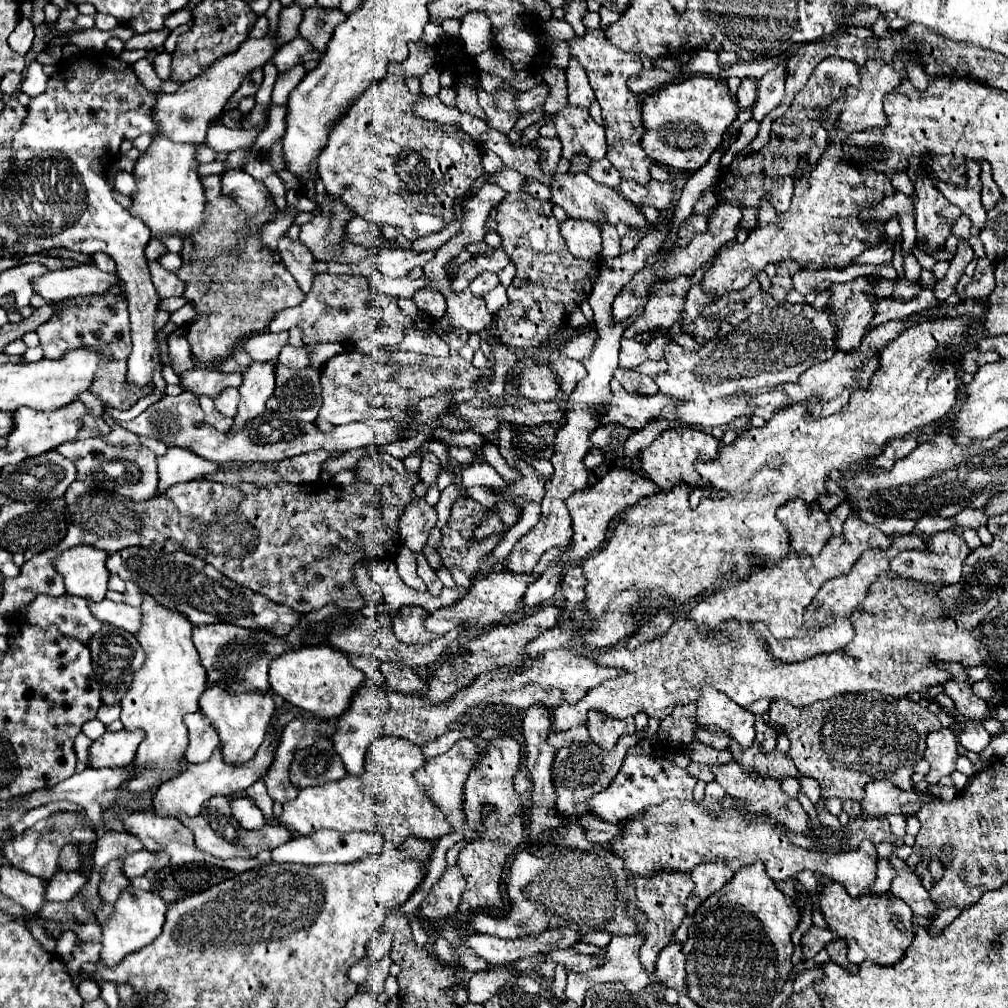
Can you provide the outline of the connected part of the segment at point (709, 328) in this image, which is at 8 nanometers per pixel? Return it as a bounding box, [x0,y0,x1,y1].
[683,316,717,344]

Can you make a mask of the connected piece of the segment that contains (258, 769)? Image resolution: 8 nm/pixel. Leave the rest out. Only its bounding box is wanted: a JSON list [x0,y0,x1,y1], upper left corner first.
[153,730,275,818]

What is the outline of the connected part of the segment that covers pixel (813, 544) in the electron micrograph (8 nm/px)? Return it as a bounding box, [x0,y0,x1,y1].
[777,500,831,554]

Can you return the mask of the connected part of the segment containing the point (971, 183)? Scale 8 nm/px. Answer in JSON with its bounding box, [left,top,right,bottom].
[937,178,987,228]

